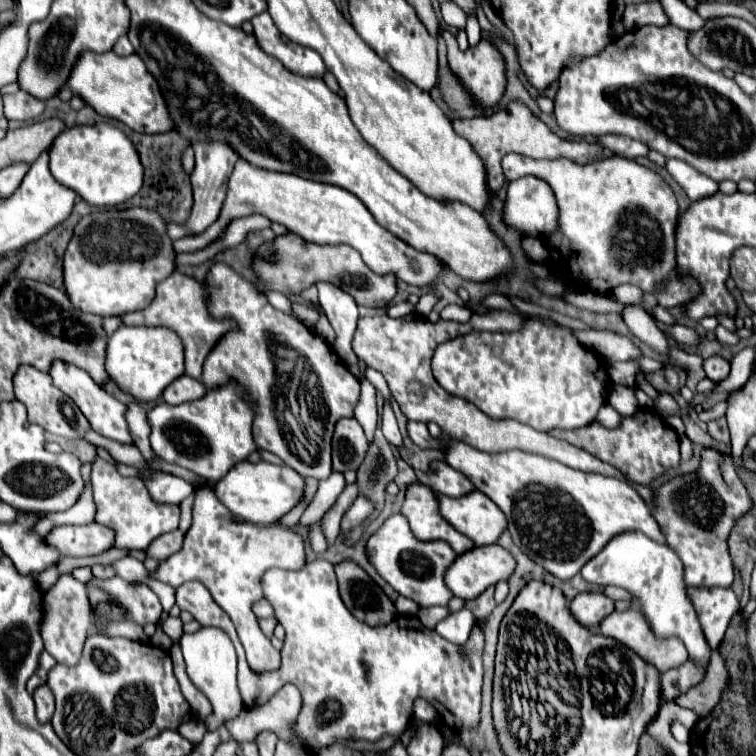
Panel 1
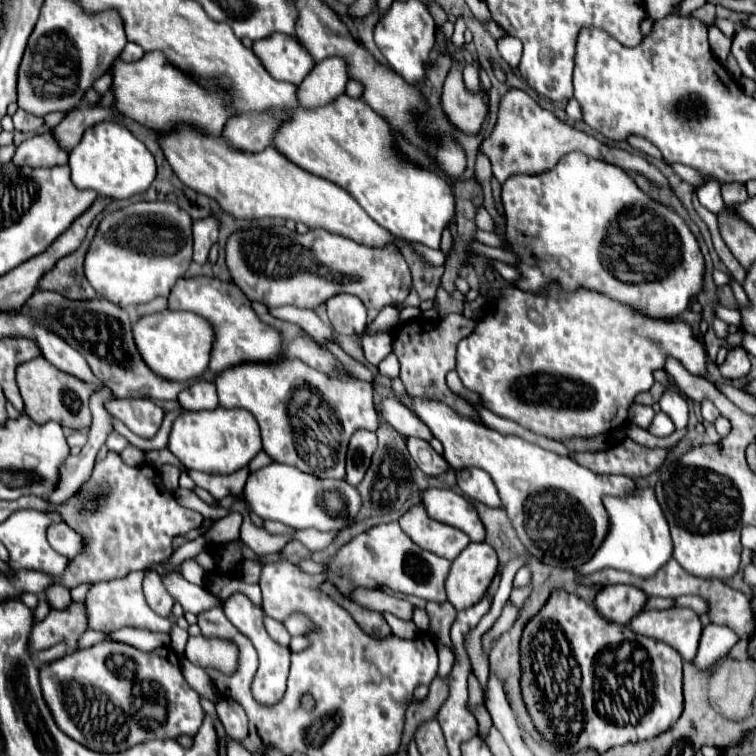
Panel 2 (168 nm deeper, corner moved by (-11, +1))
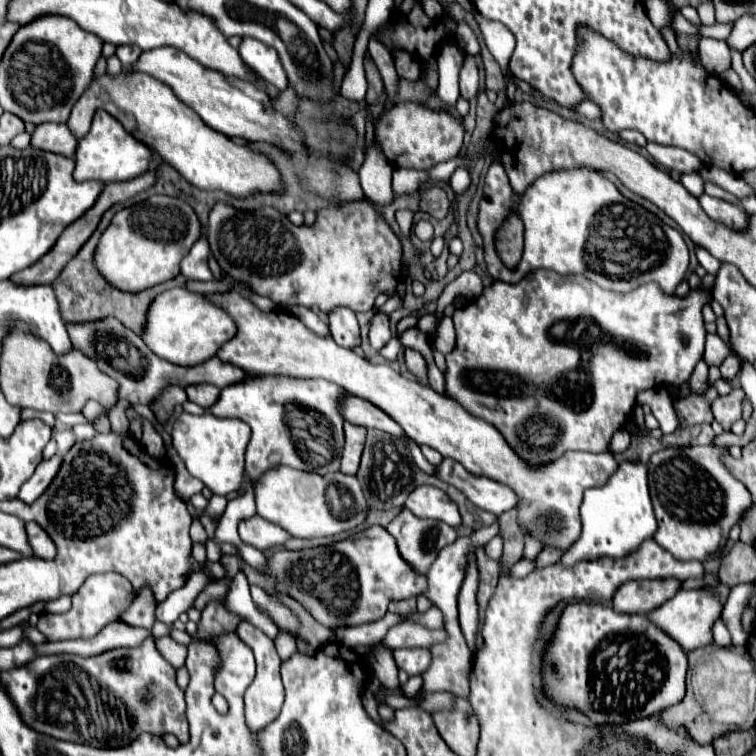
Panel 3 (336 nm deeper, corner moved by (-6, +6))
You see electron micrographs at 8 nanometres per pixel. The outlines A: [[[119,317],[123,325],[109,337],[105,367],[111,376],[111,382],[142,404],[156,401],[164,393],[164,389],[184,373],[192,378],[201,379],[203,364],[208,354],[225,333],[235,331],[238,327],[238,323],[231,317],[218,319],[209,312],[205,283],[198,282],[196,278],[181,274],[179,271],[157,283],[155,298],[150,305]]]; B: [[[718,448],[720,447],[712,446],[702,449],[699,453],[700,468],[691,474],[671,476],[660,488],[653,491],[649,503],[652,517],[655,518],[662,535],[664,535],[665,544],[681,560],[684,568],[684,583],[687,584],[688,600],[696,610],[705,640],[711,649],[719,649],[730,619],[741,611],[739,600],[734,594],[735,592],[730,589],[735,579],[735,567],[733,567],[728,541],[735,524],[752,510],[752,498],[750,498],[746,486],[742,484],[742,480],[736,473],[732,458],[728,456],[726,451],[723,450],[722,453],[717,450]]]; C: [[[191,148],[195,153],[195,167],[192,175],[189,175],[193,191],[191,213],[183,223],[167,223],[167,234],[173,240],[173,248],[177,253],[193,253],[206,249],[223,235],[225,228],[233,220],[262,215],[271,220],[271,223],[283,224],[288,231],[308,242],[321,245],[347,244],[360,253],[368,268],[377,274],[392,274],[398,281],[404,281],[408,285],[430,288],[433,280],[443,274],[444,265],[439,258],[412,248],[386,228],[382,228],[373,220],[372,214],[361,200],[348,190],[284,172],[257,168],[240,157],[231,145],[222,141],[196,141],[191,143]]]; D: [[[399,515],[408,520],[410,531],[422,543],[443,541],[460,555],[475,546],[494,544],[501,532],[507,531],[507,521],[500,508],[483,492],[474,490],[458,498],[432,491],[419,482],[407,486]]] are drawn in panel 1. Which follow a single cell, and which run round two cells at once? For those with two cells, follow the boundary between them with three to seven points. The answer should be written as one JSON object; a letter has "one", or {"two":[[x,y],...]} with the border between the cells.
{"A":{"two":[[123,325],[163,325],[172,329],[181,339],[184,351],[185,372]]},"B":{"two":[[687,587],[721,586],[729,588]]},"C":{"two":[[240,158],[233,165],[228,177],[225,197],[216,219],[201,233],[173,241]]},"D":{"two":[[434,491],[433,494],[438,513],[475,545]]}}

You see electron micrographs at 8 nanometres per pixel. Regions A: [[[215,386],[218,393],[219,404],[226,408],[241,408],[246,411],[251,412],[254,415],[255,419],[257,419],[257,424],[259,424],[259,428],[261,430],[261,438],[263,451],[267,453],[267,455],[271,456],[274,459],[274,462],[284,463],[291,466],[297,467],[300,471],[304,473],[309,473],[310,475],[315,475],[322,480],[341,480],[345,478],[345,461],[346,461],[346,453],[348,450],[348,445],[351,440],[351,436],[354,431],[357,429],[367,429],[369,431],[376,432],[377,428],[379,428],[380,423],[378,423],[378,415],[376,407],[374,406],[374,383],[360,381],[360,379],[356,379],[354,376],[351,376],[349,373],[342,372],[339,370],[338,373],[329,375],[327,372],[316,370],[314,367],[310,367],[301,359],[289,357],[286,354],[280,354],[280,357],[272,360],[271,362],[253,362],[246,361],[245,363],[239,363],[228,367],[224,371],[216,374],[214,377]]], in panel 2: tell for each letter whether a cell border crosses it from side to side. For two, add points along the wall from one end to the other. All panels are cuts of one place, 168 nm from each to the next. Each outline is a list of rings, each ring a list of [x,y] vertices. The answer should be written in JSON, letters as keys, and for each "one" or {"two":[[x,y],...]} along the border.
{"A":"one"}

